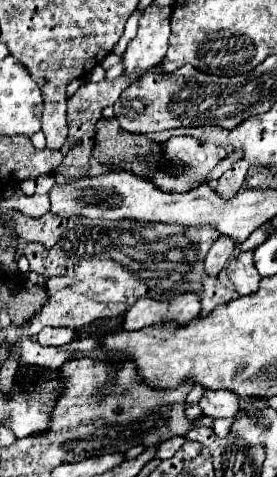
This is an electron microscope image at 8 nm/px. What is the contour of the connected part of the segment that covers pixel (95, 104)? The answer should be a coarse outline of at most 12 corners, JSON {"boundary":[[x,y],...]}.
{"boundary":[[86,82],[68,100],[70,150],[58,172],[88,174],[94,124],[130,82]]}

